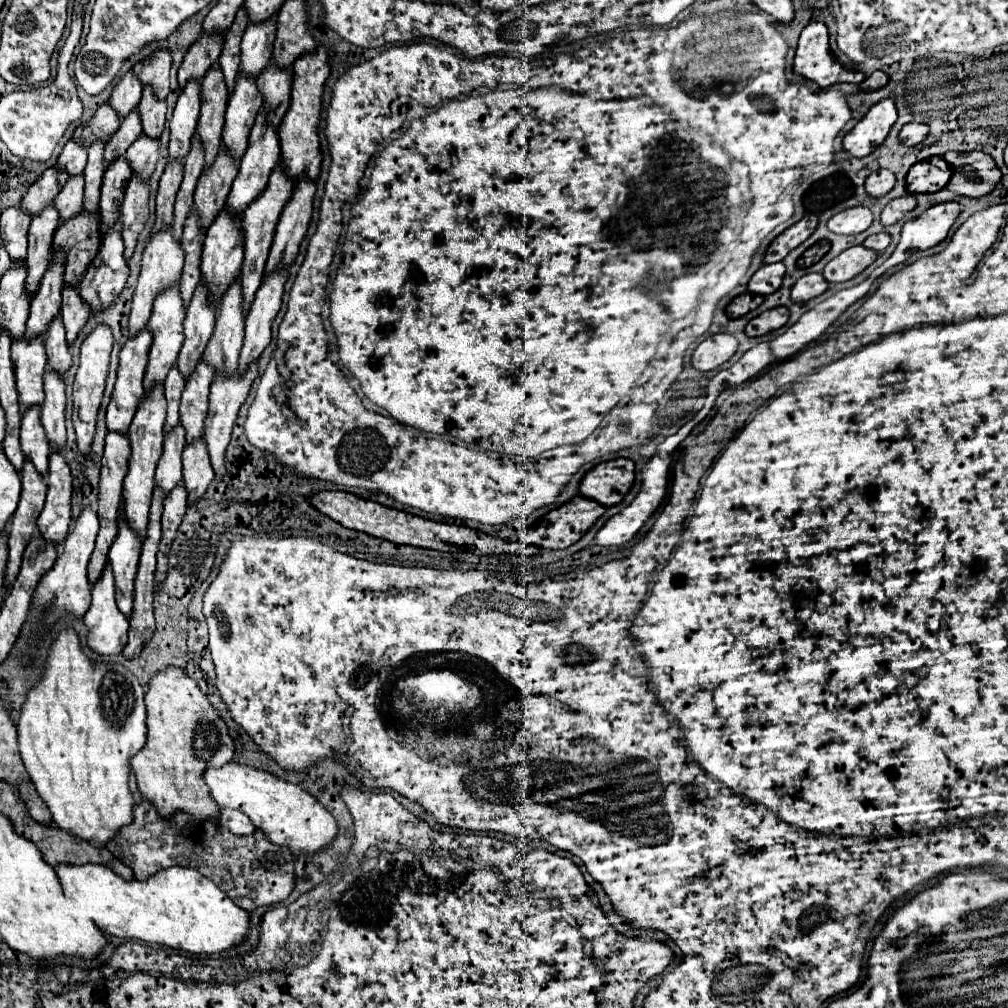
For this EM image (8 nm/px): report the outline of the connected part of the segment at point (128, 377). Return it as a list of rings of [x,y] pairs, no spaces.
[[[146,328],[140,330],[136,336],[128,338],[128,342],[124,344],[124,348],[120,350],[120,362],[118,362],[118,378],[116,378],[116,386],[112,392],[112,400],[108,404],[106,410],[106,424],[110,430],[116,432],[128,432],[128,424],[132,422],[132,416],[136,412],[136,406],[140,402],[140,396],[144,394],[144,370],[146,370],[146,362],[148,362],[148,350],[152,344],[152,332],[148,332]]]

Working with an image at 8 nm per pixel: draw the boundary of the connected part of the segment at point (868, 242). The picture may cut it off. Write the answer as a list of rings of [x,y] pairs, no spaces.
[[[880,232],[880,234],[874,234],[874,236],[868,236],[868,238],[862,242],[864,248],[876,250],[876,252],[882,252],[888,244],[890,244],[890,234],[886,234],[886,232]]]

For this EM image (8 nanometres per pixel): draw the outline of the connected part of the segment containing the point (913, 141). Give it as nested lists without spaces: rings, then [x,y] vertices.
[[[918,122],[904,124],[902,130],[900,130],[900,142],[906,144],[906,146],[916,146],[916,144],[920,144],[926,136],[928,136],[928,126],[926,126],[926,124],[918,124]]]

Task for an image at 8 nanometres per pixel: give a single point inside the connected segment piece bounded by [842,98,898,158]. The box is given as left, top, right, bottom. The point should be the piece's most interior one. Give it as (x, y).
(870, 132)

